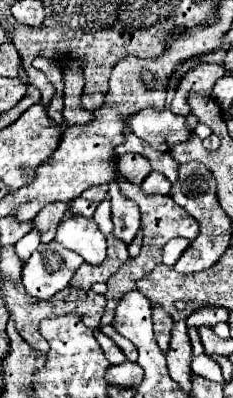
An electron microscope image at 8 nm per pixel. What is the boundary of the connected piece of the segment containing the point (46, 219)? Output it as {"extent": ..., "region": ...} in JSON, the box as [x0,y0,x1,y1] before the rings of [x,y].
{"extent":[34,202,70,244],"region":[[[54,202],[54,204],[46,206],[46,208],[34,218],[34,226],[40,230],[44,244],[48,244],[48,242],[54,240],[58,224],[60,224],[68,214],[70,214],[70,202]]]}

